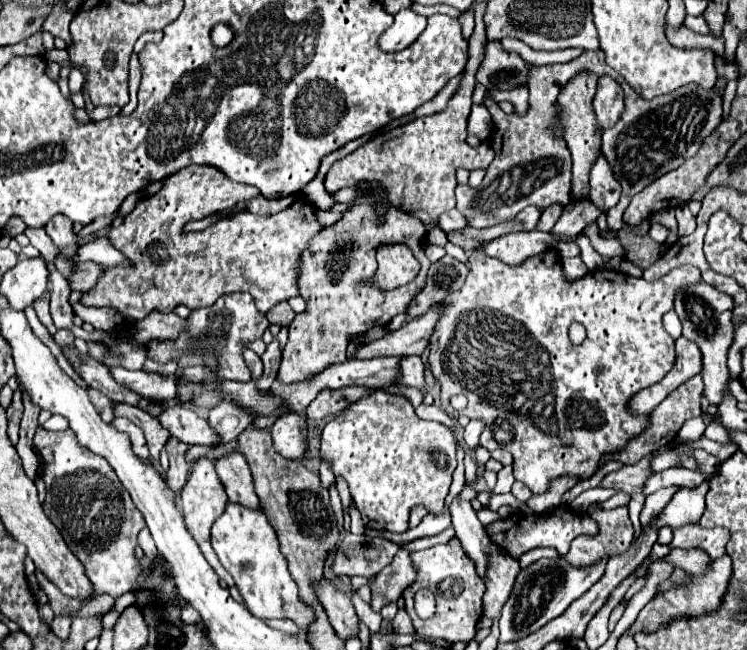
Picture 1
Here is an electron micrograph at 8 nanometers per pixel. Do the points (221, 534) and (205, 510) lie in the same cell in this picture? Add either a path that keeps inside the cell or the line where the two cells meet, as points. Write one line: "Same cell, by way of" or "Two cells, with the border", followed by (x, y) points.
Two cells, with the border (229, 502), (222, 515), (212, 525), (211, 542), (219, 562), (233, 577), (235, 585)

